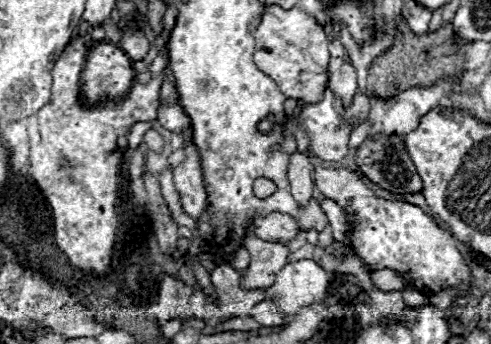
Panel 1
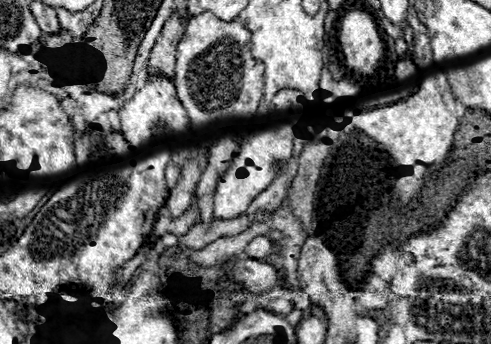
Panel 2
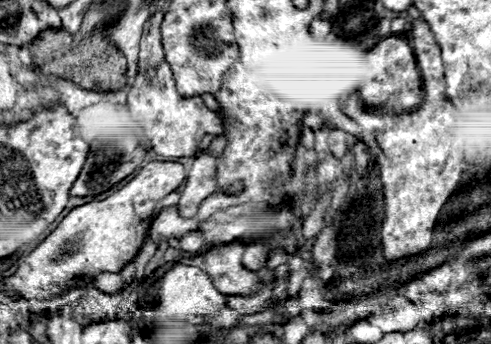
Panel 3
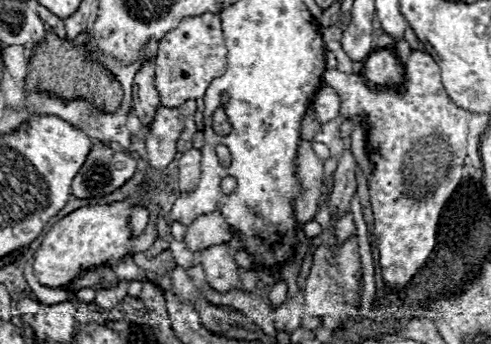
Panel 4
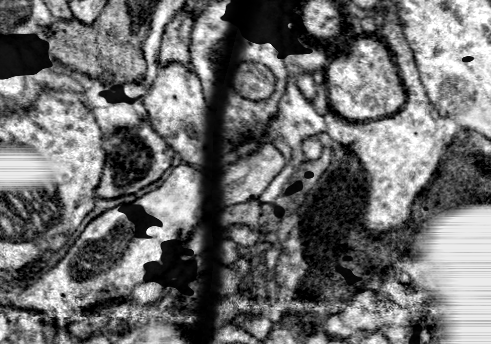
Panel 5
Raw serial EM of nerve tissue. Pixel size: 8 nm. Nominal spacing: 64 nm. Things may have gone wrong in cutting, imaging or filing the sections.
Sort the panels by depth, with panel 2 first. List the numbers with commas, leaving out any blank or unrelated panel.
2, 5, 3, 1, 4

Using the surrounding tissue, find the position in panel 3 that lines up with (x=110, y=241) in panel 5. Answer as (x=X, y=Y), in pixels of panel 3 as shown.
(x=81, y=236)

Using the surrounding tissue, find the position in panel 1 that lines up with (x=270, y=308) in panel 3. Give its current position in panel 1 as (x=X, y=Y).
(x=216, y=312)

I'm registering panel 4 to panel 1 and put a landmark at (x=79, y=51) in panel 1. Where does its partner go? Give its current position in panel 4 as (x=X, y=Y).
(x=410, y=53)

